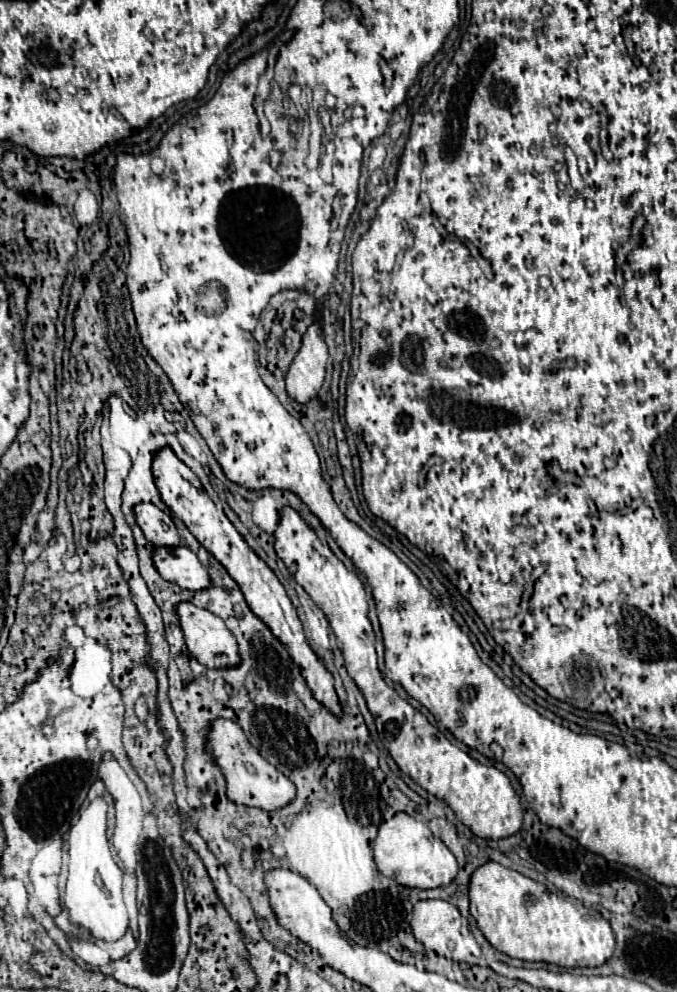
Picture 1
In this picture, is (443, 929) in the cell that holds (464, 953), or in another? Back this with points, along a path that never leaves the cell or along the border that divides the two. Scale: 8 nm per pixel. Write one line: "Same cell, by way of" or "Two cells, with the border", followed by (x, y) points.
Same cell, by way of (461, 947)

